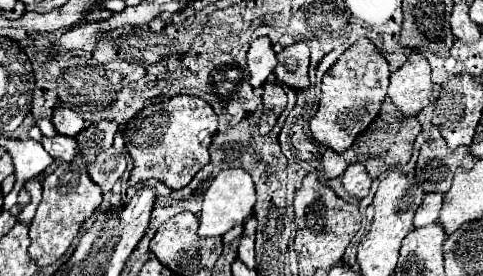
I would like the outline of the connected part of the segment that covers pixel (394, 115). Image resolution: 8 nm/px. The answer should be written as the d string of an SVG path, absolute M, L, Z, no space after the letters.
M386 97L380 113L376 115L376 119L356 137L352 149L362 155L362 163L368 169L370 177L378 177L380 173L388 171L390 167L398 165L398 163L408 163L408 159L412 157L412 145L416 135L422 131L422 125L416 117L406 117L404 113L398 113L398 107Z

